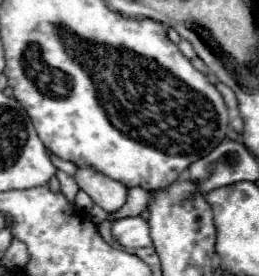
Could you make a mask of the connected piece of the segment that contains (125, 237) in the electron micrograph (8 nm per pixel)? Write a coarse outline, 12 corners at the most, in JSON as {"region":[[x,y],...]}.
{"region":[[121,218],[113,238],[127,250],[153,246],[145,218]]}

